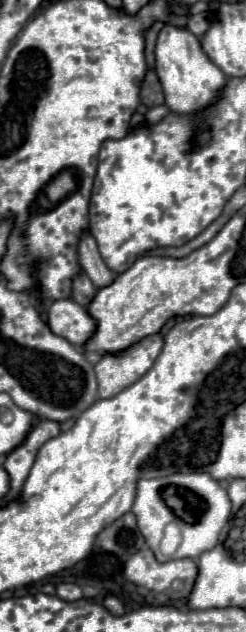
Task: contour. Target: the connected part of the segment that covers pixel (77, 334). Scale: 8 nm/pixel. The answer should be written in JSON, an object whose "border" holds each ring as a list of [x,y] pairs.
{"border":[[[71,298],[51,302],[47,316],[51,332],[69,340],[71,344],[83,346],[85,340],[95,332],[95,320],[87,314],[87,308]]]}

